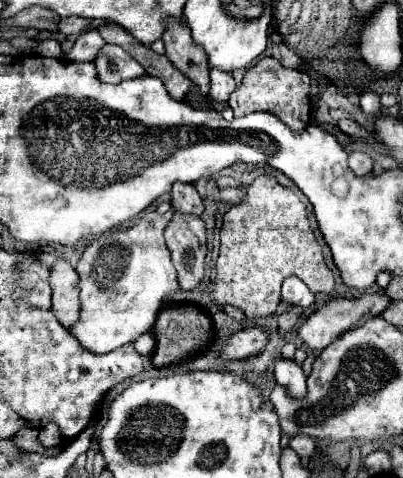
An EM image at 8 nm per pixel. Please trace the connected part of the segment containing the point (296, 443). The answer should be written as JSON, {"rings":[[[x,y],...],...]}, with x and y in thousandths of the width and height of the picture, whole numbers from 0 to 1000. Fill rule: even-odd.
{"rings":[[[730,912],[720,921],[720,937],[734,941],[734,950],[749,958],[779,958],[779,950],[784,950],[779,921],[769,912]]]}

